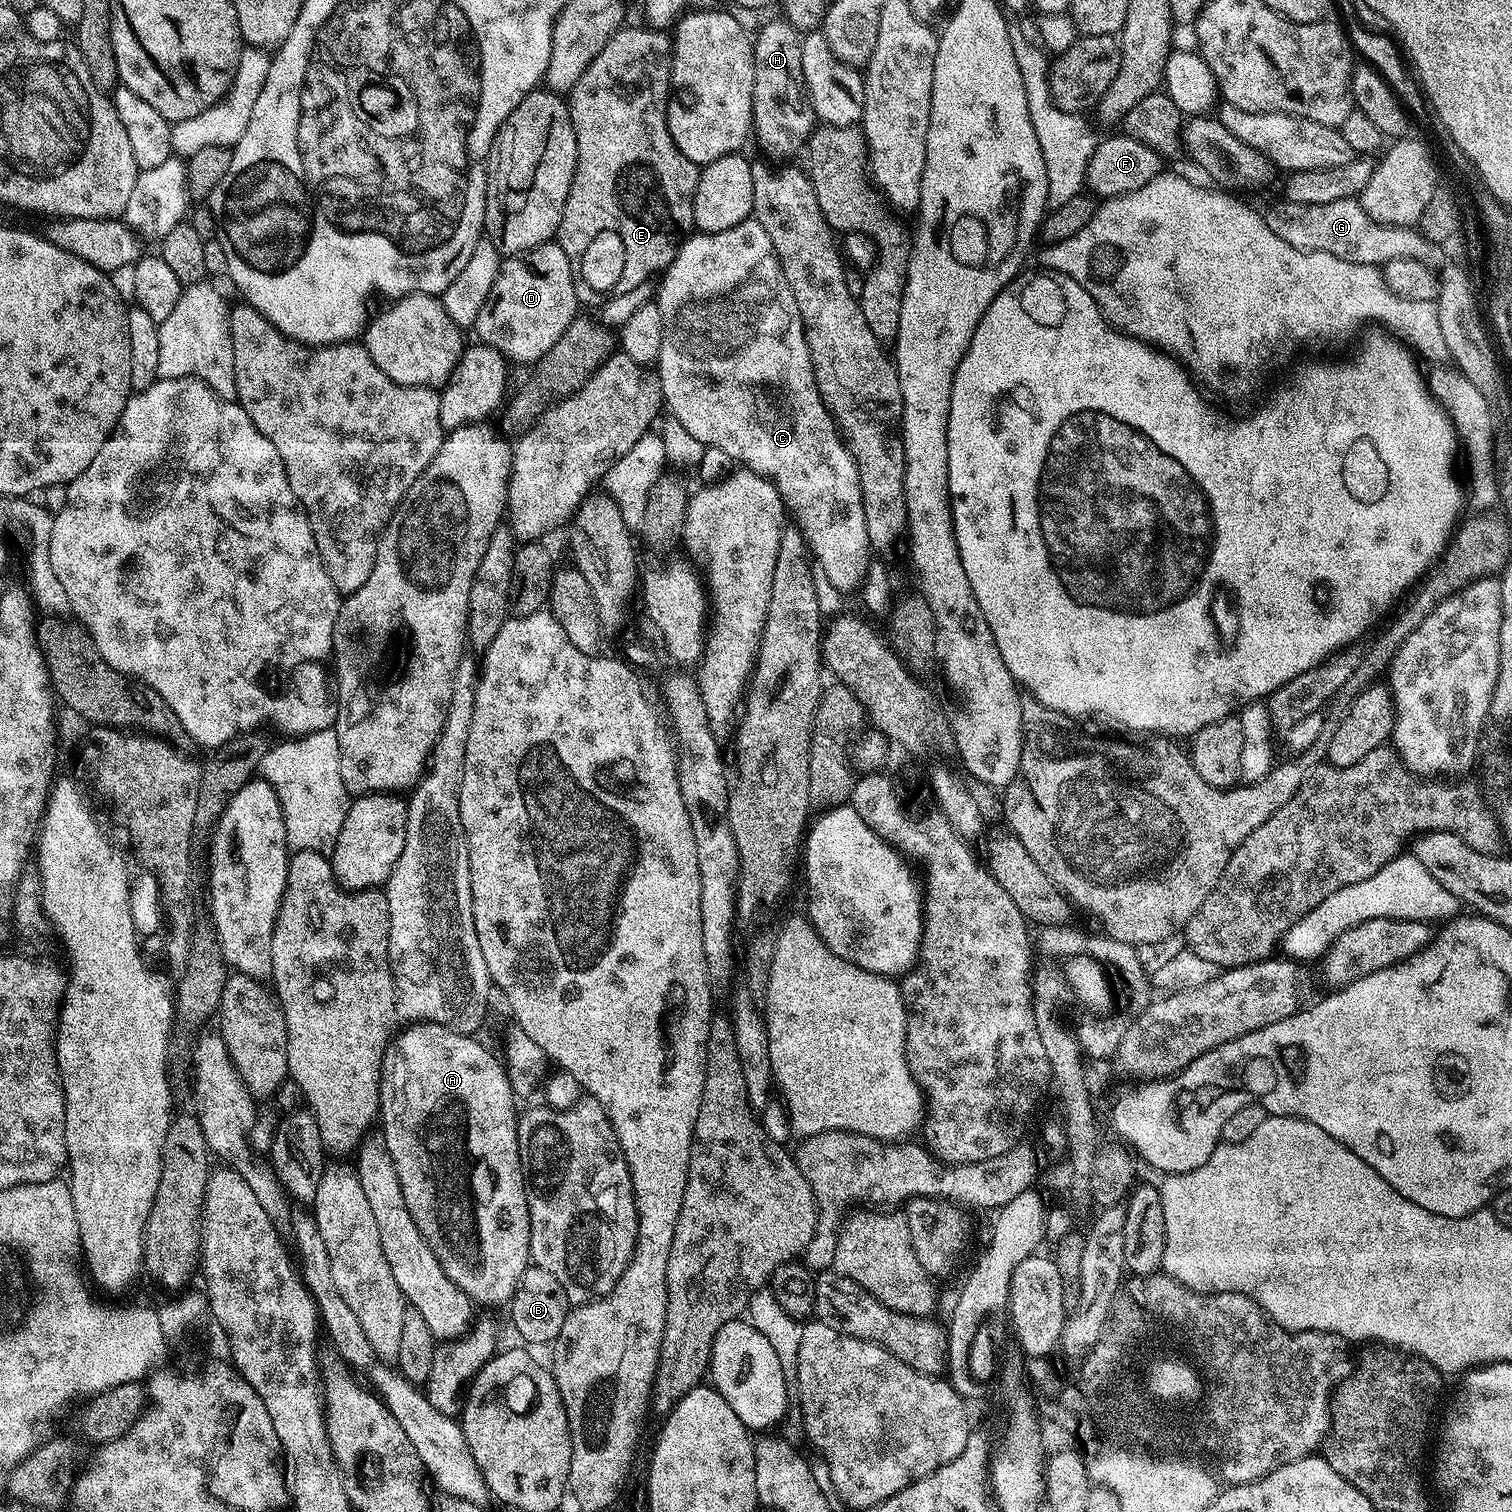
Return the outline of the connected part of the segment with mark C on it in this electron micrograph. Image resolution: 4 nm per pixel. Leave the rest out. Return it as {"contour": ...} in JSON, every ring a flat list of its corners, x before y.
{"contour":[[754,218,738,222,730,230,721,232,701,232,689,235,680,245,674,262,665,268,659,277,660,289,654,296,654,303,662,314,662,350,658,361,658,375,667,411,682,426,687,433,692,434,705,448,717,448,730,454,730,458,737,465,765,476,775,484,778,494,784,499,785,509,796,511,798,526,808,543,812,559,818,565,819,571,824,572,830,582,843,594,855,593,864,581,864,574,868,569,874,553,868,545,866,534,866,510,862,506,862,486,858,482,858,466,844,445,840,437,840,430,836,427,828,408,822,402,822,394,818,390,818,382,814,378,814,366,810,358,810,346,804,333,802,314,798,314,798,306,794,302,794,294,790,290,790,282,786,282,786,274,782,274,782,266,778,262,778,254,774,254,774,242,770,242,770,234,762,230,762,226]]}

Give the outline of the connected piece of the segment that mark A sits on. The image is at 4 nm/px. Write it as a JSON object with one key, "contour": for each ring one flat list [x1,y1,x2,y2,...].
{"contour":[[412,1022,401,1032,397,1031,388,1042,384,1052,384,1061,380,1071,380,1115,379,1127,386,1142,386,1150,390,1150,390,1158,394,1158,394,1170,398,1170,398,1182,402,1186,402,1198,406,1198,406,1210,410,1210,410,1218,414,1218,414,1226,428,1240,430,1250,434,1250,434,1258,446,1270,446,1278,454,1282,477,1305,507,1305,516,1292,522,1274,530,1267,530,1216,528,1203,524,1193,524,1170,520,1166,520,1147,518,1146,517,1101,512,1094,512,1086,508,1082,505,1067,496,1061,491,1050,476,1041,475,1035,467,1032,455,1032,445,1024,425,1024]]}

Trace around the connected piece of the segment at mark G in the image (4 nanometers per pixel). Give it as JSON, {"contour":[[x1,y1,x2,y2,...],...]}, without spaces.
{"contour":[[1356,198,1325,204,1279,203,1263,213,1264,221,1270,230,1274,230,1274,234,1278,234,1278,238,1282,238,1282,242,1303,252,1325,252,1346,262,1382,266,1399,256,1424,262,1434,251,1433,245,1415,227,1399,228,1393,224,1380,224,1366,214]]}

